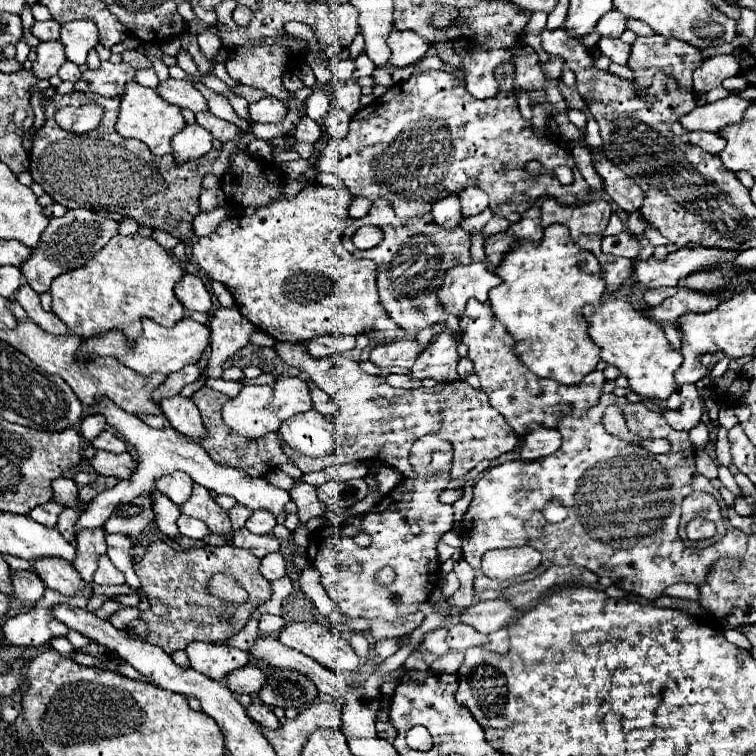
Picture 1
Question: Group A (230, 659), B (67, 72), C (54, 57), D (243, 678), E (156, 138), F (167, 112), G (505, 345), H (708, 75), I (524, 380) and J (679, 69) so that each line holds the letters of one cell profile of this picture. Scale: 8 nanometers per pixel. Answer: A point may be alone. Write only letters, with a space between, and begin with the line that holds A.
A
B
C
D
E F
G I
H
J

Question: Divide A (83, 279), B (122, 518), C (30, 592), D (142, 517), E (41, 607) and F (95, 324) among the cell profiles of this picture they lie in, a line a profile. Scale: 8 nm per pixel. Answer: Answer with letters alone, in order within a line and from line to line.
A F
B D
C
E

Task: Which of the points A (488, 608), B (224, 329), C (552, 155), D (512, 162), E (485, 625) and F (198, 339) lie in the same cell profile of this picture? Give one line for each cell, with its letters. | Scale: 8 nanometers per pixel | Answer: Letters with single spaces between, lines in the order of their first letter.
A E
B
C D
F

